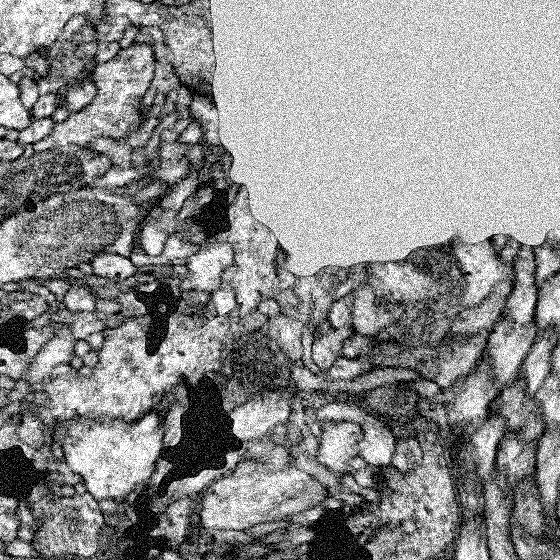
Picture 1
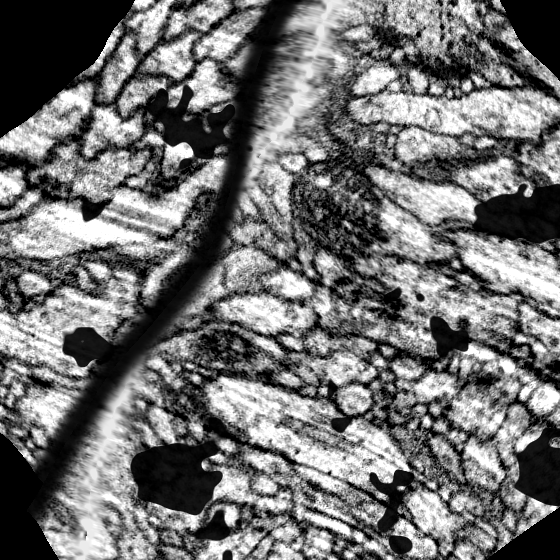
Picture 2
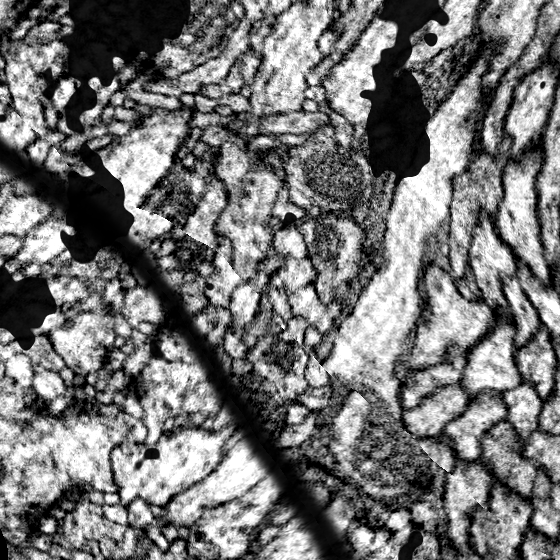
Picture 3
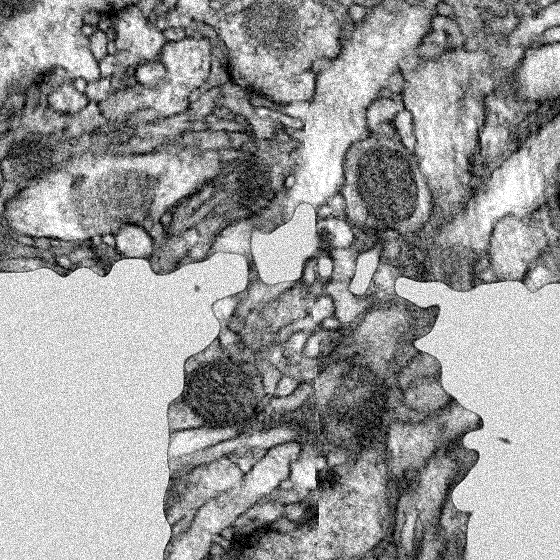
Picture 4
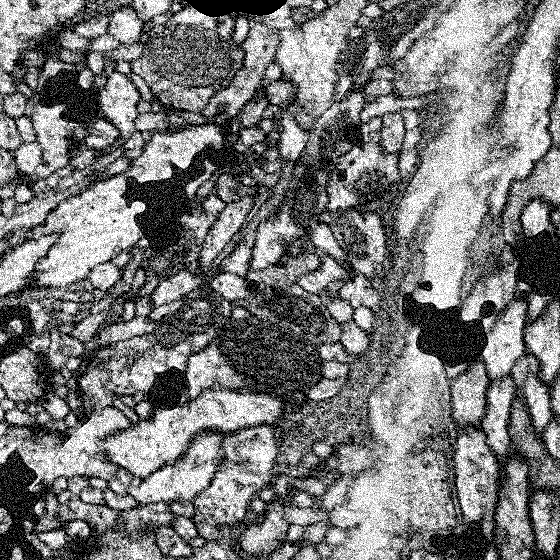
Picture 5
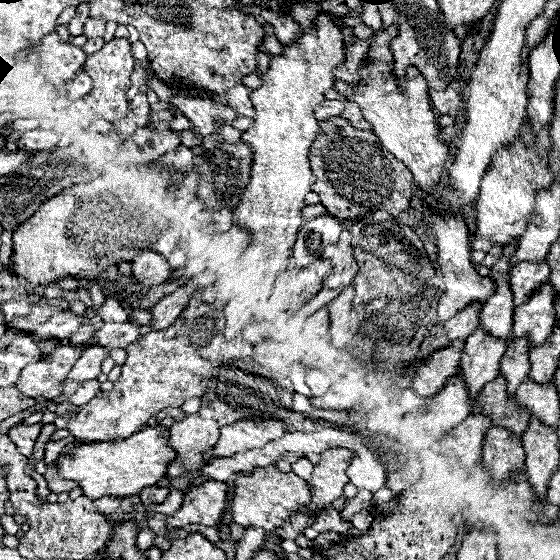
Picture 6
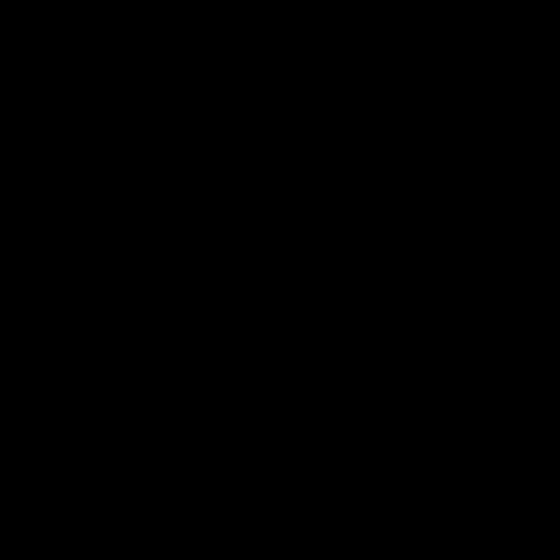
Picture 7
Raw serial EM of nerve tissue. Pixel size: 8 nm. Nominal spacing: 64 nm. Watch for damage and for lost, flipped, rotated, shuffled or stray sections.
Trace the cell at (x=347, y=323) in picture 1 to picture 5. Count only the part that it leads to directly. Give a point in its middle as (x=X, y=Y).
(x=356, y=341)

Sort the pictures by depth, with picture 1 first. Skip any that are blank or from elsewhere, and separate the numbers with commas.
1, 6, 4, 2, 3, 5

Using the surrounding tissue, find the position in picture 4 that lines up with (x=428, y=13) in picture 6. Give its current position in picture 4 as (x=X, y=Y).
(x=513, y=60)

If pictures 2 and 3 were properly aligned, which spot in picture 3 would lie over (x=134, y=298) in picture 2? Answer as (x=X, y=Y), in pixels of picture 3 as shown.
(x=363, y=146)

